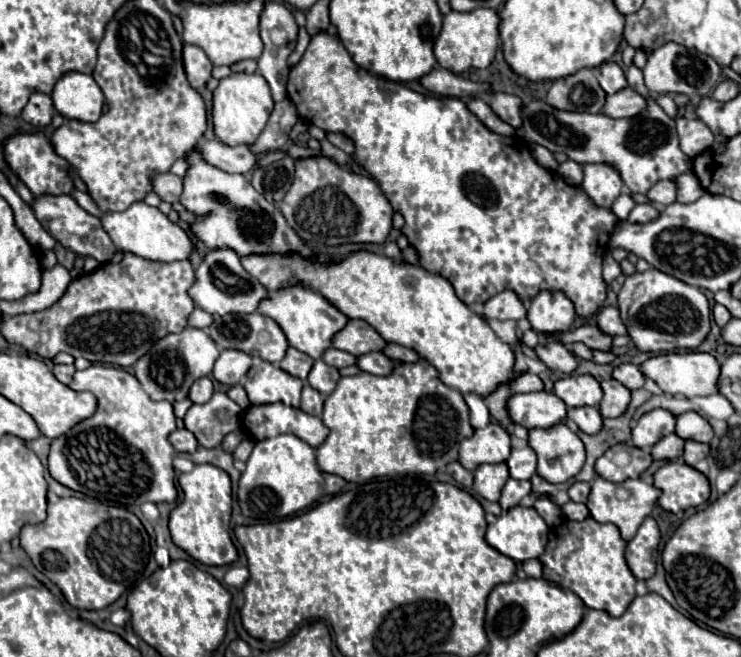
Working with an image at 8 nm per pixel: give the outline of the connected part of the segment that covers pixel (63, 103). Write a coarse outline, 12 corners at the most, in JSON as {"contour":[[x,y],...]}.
{"contour":[[60,77],[52,101],[60,115],[98,121],[104,95],[94,77]]}

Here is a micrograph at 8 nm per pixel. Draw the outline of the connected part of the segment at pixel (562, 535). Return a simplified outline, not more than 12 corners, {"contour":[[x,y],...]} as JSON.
{"contour":[[564,521],[544,579],[620,617],[636,597],[612,523]]}

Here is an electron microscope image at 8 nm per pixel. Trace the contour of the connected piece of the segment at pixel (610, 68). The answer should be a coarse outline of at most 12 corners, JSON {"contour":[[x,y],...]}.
{"contour":[[616,63],[596,69],[600,87],[612,95],[624,89],[626,77]]}

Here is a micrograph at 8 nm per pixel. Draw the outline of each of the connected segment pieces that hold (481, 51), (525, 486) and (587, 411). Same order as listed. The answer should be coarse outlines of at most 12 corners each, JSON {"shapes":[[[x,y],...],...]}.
{"shapes":[[[494,9],[450,11],[434,43],[442,69],[486,69],[498,47]],[[508,479],[500,507],[508,511],[532,491],[530,481]],[[568,407],[570,421],[584,433],[598,433],[598,407]]]}

